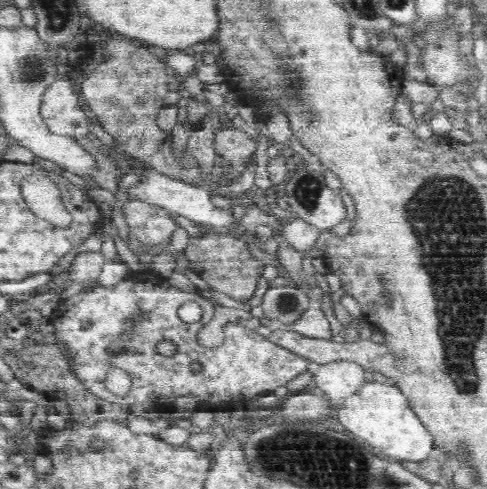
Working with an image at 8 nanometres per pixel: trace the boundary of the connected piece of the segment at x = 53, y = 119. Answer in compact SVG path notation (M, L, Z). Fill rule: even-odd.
M56 79L49 84L41 97L40 114L50 132L73 139L90 135L80 99L77 88L69 81Z

